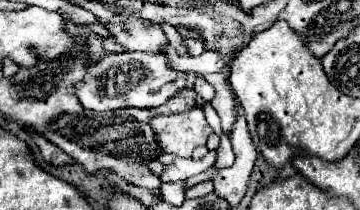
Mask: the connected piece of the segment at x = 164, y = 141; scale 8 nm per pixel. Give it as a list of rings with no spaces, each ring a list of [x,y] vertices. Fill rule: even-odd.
[[[191,108],[183,114],[161,114],[149,120],[155,132],[157,146],[163,152],[189,158],[197,146],[205,146],[211,126],[205,120],[203,108]]]

